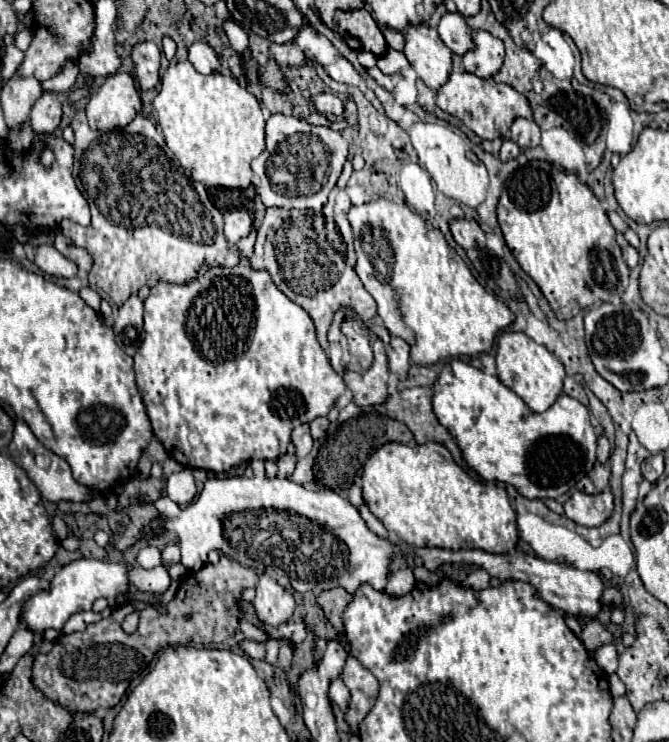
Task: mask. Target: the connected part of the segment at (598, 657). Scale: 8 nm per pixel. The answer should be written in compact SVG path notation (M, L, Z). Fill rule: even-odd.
M602 644L600 648L594 650L594 660L598 662L598 666L606 672L606 674L614 674L616 666L618 666L618 654L616 654L616 646L614 644Z

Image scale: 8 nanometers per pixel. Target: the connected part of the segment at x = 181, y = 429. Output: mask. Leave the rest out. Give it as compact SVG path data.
M218 266L210 268L202 276L198 276L194 282L188 284L172 284L172 282L156 282L156 286L150 288L148 298L144 300L144 340L134 354L134 372L136 372L136 384L142 392L142 400L152 424L154 436L162 442L170 458L180 462L186 468L202 468L212 472L228 472L232 466L244 462L244 460L278 460L286 454L290 434L298 424L312 422L318 416L326 416L330 408L336 404L336 400L344 394L346 386L340 374L336 374L330 366L328 356L316 342L316 330L314 322L308 316L304 308L294 304L286 294L282 294L270 274L266 270L252 270L250 266Z

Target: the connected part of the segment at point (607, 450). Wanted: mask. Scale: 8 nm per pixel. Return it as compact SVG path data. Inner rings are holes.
M601 435L597 440L597 459L601 463L605 463L611 454L611 445L608 439Z

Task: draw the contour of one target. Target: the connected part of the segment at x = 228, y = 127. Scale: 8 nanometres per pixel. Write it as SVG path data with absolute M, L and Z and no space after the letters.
M188 60L170 64L152 104L156 110L156 122L166 136L166 146L174 152L182 168L190 172L192 180L198 180L204 186L224 188L248 188L252 184L250 162L264 150L264 116L256 96L246 92L232 76L218 72L204 76Z

